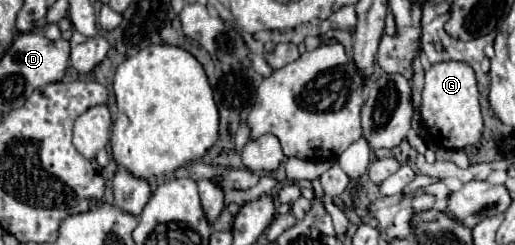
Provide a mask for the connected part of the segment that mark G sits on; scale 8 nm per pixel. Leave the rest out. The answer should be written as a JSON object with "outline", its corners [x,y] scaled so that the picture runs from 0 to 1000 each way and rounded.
{"outline":[[[891,249],[845,257],[837,265],[833,290],[825,290],[817,494],[821,527],[837,551],[837,567],[864,608],[903,608],[934,567],[938,486],[930,445],[930,371],[922,298],[907,257]]]}

